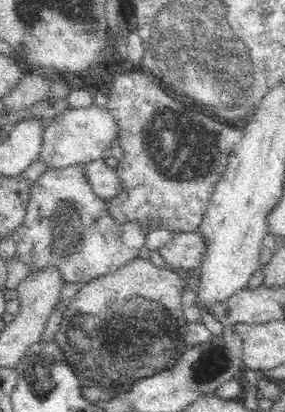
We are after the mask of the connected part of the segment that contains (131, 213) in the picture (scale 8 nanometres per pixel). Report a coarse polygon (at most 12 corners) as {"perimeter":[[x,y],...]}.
{"perimeter":[[113,75],[118,222],[199,230],[242,137]]}

